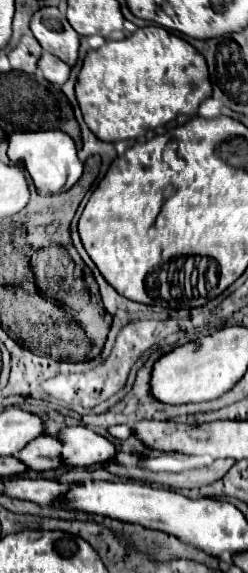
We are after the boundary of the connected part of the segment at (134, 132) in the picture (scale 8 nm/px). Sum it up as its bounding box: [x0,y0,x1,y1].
[76,25,212,143]

